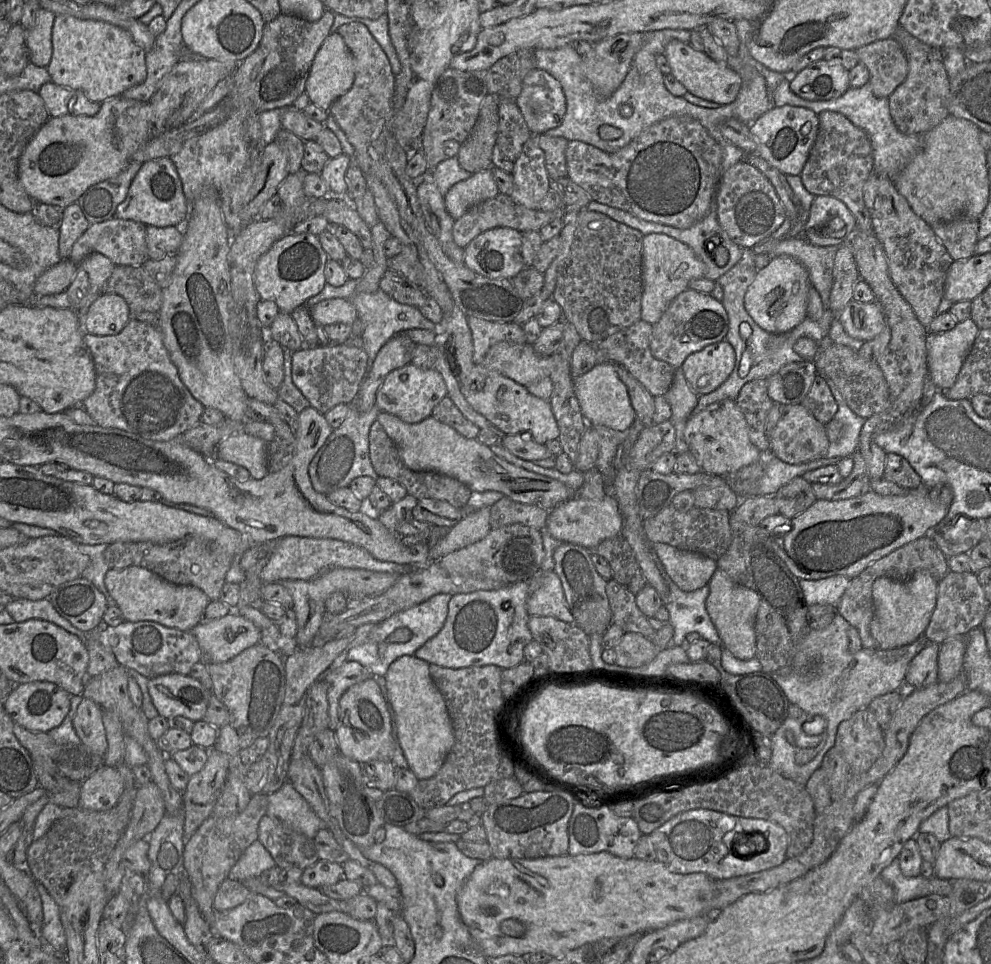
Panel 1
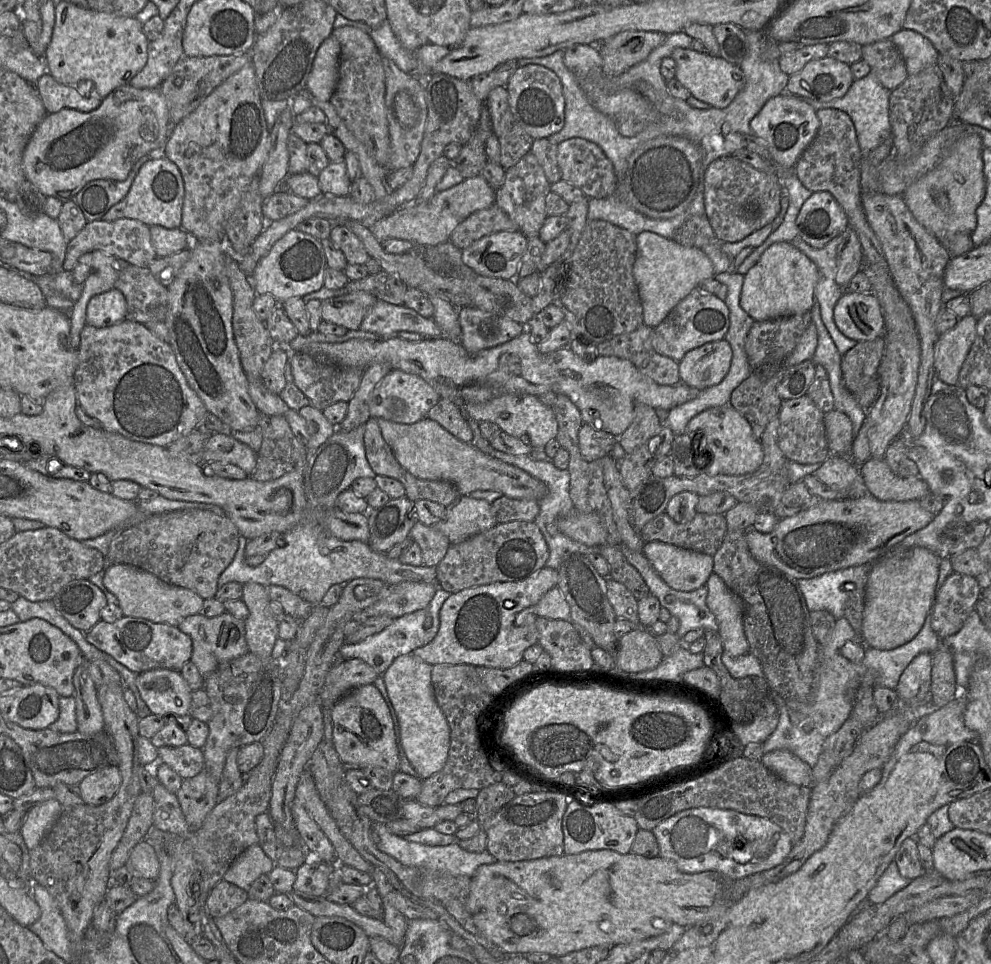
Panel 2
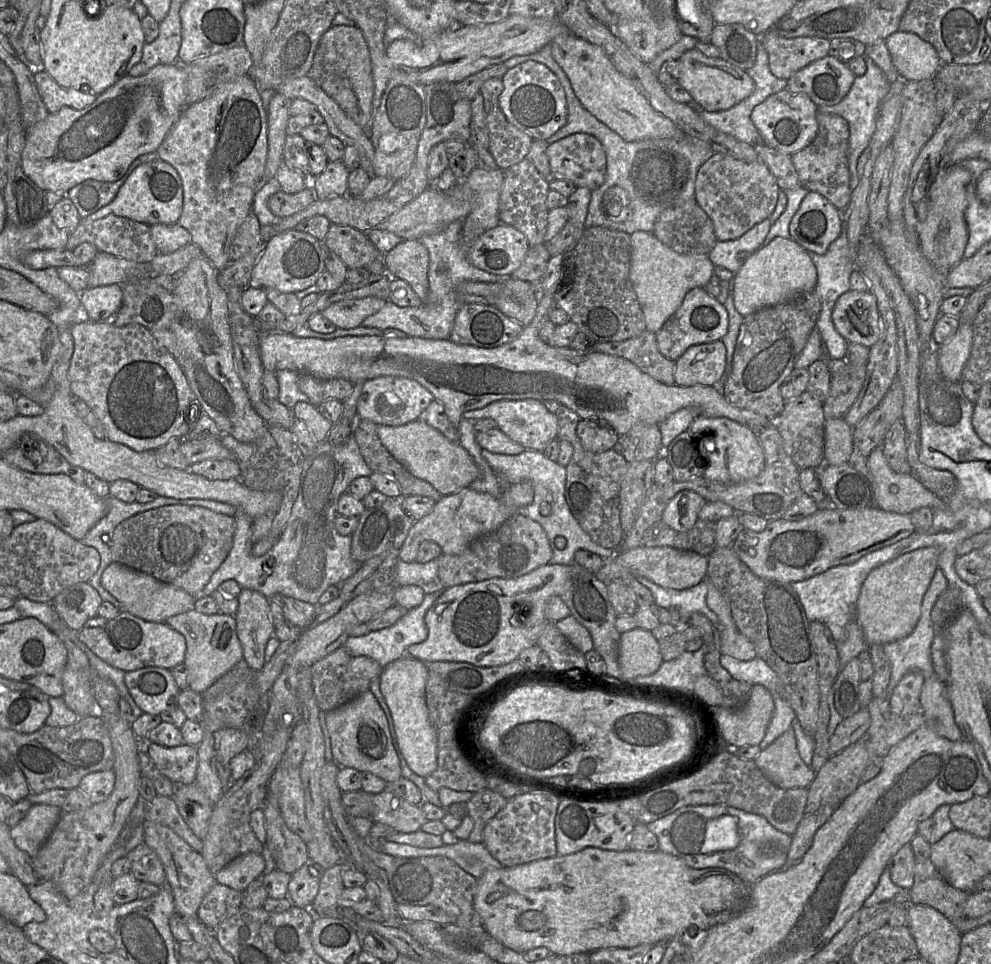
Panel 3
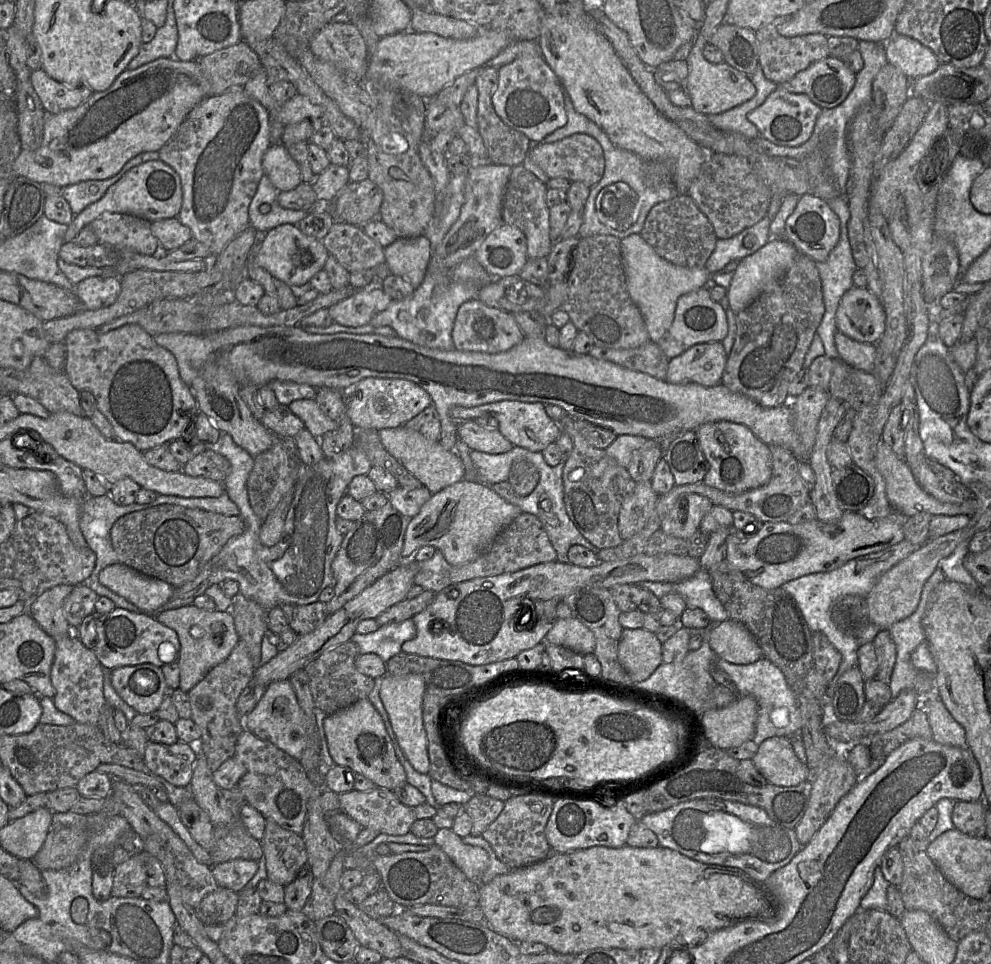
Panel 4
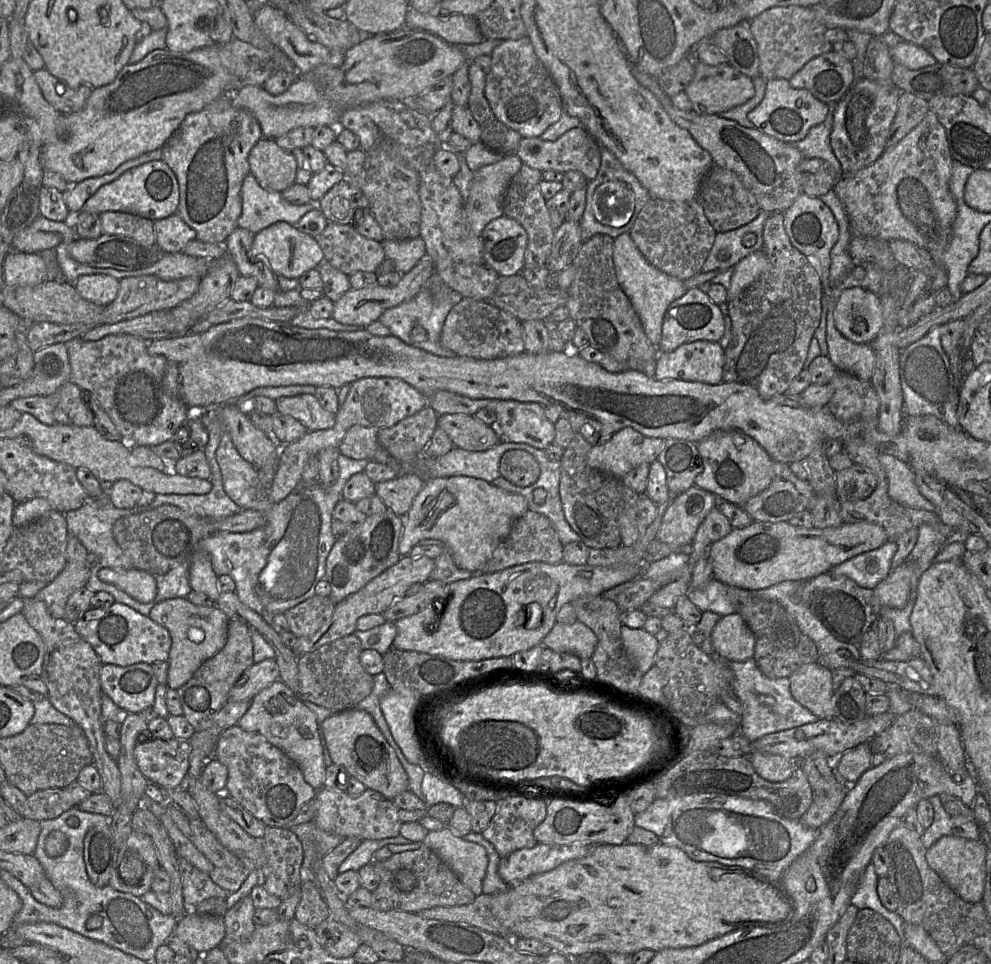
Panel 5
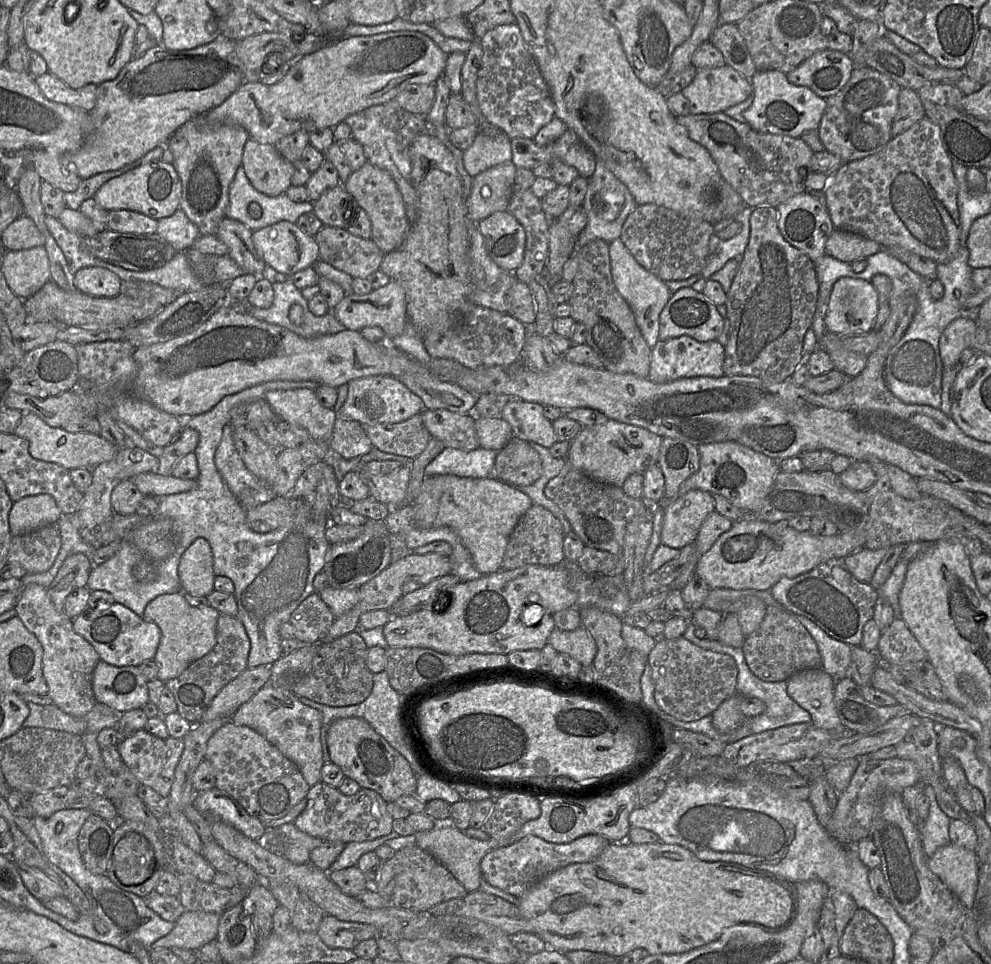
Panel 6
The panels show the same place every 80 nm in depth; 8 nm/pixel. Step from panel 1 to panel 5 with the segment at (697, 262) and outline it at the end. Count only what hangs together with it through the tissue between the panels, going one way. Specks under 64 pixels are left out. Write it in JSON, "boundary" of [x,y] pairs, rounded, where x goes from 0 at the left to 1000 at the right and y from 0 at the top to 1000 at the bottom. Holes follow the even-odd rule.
{"boundary":[[[635,242],[620,248],[619,274],[623,291],[642,323],[656,355],[663,359],[667,353],[669,330],[675,316],[693,302],[690,291],[658,276],[646,261]]]}

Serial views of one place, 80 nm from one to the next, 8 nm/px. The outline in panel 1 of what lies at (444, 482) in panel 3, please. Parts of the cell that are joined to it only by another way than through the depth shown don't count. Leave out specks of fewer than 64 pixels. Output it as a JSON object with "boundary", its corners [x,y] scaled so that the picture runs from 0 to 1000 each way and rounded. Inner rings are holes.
{"boundary":[[[383,426],[380,437],[399,460],[408,482],[417,489],[448,492],[466,500],[475,510],[502,509],[520,520],[551,529],[557,529],[580,515],[569,501],[512,479],[482,455],[469,454],[435,430],[422,439],[411,439],[397,429]]]}

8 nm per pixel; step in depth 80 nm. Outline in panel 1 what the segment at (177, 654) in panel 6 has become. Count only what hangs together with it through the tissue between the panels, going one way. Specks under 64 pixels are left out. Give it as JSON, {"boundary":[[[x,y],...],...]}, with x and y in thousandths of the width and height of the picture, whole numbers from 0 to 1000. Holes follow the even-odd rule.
{"boundary":[[[234,634],[211,645],[202,645],[194,658],[200,665],[208,689],[228,687],[247,673],[262,667],[264,652]]]}

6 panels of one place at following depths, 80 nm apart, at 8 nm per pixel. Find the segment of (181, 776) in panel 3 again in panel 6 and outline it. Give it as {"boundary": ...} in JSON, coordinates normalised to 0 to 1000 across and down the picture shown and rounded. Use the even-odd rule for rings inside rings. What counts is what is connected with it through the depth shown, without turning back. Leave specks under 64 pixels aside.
{"boundary":[[[139,757],[118,773],[125,793],[138,807],[142,814],[150,815],[168,830],[171,827],[177,805],[177,798],[186,778],[185,767],[171,763],[162,767],[146,757]]]}

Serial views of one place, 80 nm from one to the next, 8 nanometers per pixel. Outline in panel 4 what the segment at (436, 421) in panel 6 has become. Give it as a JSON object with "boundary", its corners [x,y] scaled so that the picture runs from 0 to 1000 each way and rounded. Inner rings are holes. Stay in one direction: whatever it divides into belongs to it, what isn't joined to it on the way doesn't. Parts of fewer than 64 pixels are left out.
{"boundary":[[[478,436],[461,438],[461,451],[462,455],[475,467],[493,471],[510,470],[519,464],[503,444],[488,443]]]}

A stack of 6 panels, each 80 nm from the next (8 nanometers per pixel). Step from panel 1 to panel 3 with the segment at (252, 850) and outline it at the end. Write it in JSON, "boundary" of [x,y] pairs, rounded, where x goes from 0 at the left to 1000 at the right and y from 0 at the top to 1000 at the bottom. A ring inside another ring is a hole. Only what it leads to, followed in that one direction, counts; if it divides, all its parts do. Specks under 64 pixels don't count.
{"boundary":[[[252,884],[235,891],[216,911],[219,916],[244,925],[264,908],[267,897],[264,885]]]}

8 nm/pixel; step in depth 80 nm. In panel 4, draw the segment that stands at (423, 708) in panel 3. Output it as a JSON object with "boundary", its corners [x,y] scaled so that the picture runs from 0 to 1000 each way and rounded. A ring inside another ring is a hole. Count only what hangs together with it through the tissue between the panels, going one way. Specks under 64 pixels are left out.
{"boundary":[[[423,699],[408,701],[387,700],[383,724],[392,740],[402,772],[413,791],[424,802],[432,803],[434,797],[431,762],[427,749],[427,721],[430,710]]]}

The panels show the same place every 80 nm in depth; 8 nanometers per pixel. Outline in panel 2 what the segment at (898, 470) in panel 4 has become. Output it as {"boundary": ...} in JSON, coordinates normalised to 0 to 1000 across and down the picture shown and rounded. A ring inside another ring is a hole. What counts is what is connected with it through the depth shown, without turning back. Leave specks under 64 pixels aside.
{"boundary":[[[878,475],[868,483],[877,512],[888,520],[929,519],[939,511],[928,494],[910,496],[903,493],[894,478]]]}

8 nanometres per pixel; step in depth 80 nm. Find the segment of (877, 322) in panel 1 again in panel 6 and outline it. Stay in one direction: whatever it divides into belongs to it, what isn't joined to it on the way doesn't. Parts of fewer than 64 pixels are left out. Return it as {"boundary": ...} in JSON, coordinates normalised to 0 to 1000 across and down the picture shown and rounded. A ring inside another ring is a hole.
{"boundary":[[[850,287],[839,301],[831,335],[843,346],[871,346],[881,342],[886,303],[879,293]]]}

